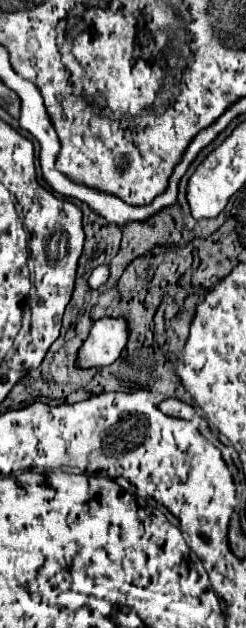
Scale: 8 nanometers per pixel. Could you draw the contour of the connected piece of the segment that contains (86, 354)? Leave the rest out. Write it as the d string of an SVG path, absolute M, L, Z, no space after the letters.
M100 318L94 320L90 336L78 352L80 368L102 368L112 364L128 342L126 318Z

